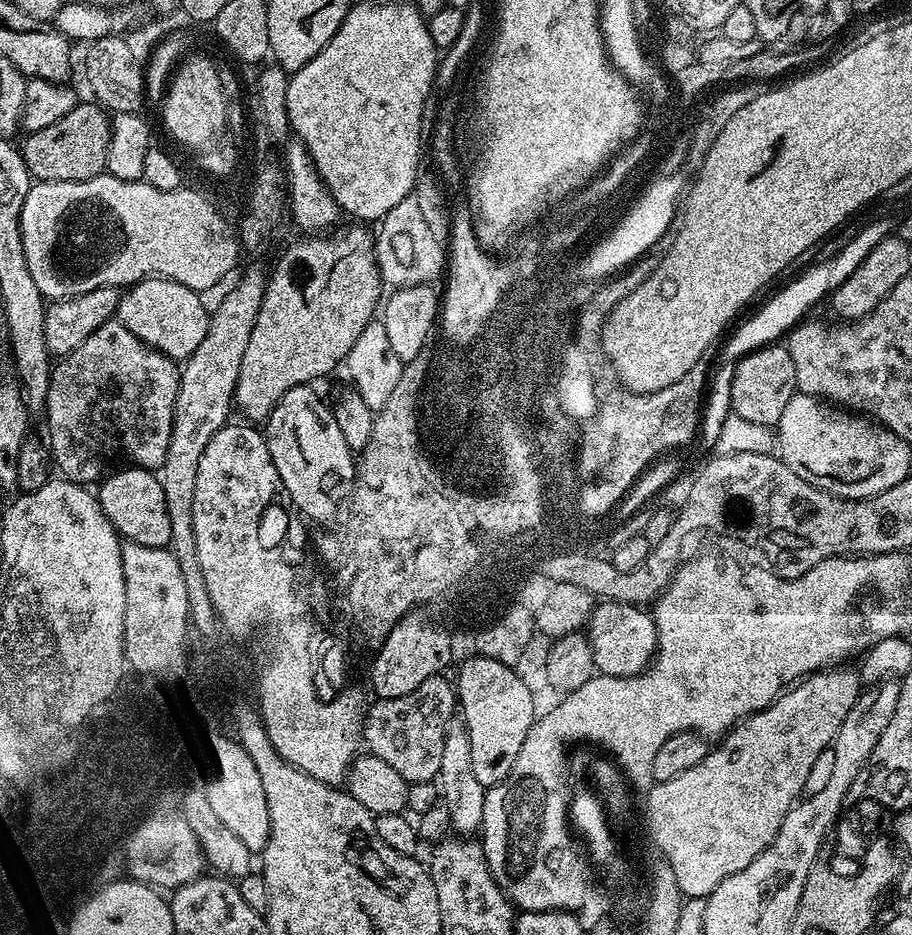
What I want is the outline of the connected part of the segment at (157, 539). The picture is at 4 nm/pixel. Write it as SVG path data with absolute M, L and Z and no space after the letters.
M124 466L121 472L107 476L103 477L99 485L98 499L106 518L116 527L117 533L125 541L134 544L167 548L170 542L170 517L157 473L147 468Z

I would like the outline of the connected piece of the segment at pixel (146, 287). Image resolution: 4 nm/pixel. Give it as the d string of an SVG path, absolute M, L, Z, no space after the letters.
M145 278L131 285L121 295L115 319L119 320L130 334L142 338L152 348L177 362L184 362L206 337L209 309L204 309L201 293L182 286L173 280Z

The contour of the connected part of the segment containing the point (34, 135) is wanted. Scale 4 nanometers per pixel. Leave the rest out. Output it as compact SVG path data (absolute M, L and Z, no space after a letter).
M78 102L66 118L58 118L46 130L29 132L23 138L22 155L33 181L78 182L101 175L106 169L112 121L109 113L95 102Z

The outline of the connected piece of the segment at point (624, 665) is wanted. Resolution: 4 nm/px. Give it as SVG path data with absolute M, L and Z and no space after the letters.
M601 599L593 607L586 635L601 676L637 676L652 663L656 654L656 623L643 607Z

